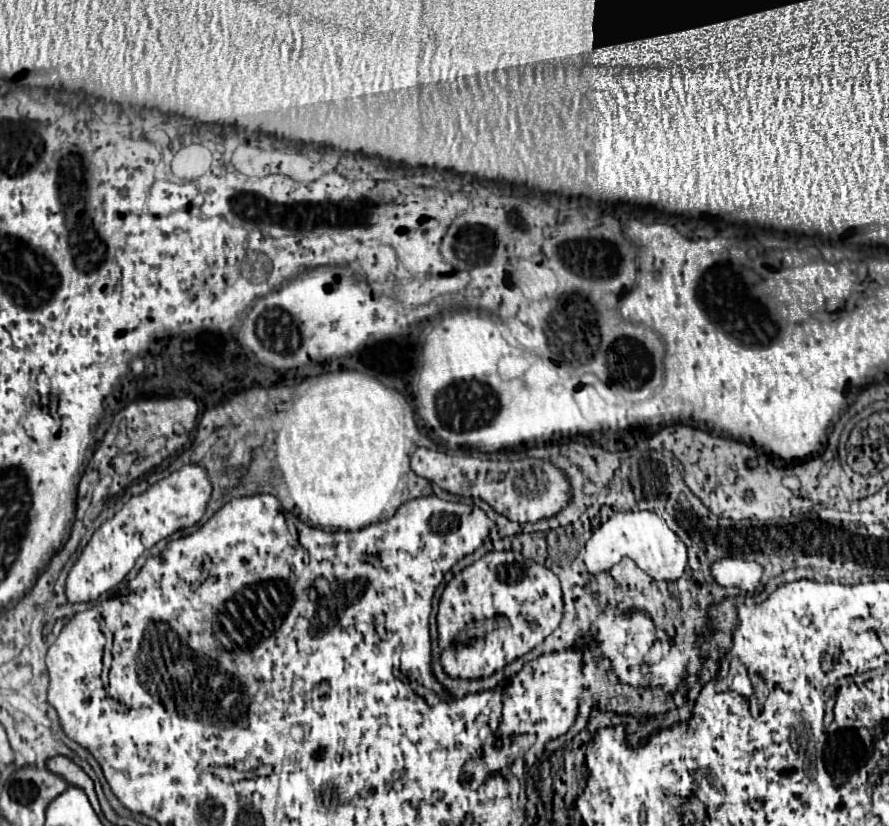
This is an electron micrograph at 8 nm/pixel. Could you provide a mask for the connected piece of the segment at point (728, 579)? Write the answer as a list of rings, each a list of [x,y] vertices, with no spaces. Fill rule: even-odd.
[[[725,556],[711,565],[711,573],[719,586],[739,588],[747,594],[759,590],[763,572],[763,564],[737,556]]]

